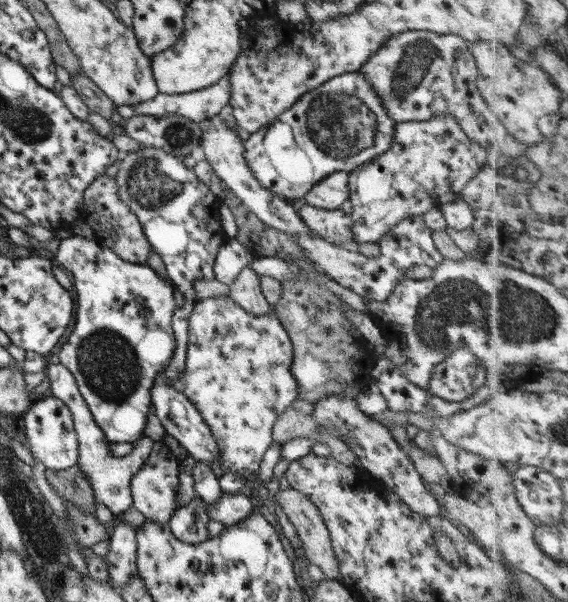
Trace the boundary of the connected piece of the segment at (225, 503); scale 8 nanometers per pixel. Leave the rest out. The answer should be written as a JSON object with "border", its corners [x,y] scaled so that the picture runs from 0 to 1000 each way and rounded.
{"border":[[[393,819],[393,826],[382,832],[382,836],[361,836],[357,829],[345,822],[340,822],[340,831],[343,827],[350,827],[361,841],[364,841],[364,854],[371,857],[371,862],[389,865],[396,875],[405,875],[414,869],[421,869],[421,865],[428,865],[435,860],[435,855],[442,855],[445,849],[452,844],[442,836],[442,831],[437,821],[424,821],[424,819]]]}

